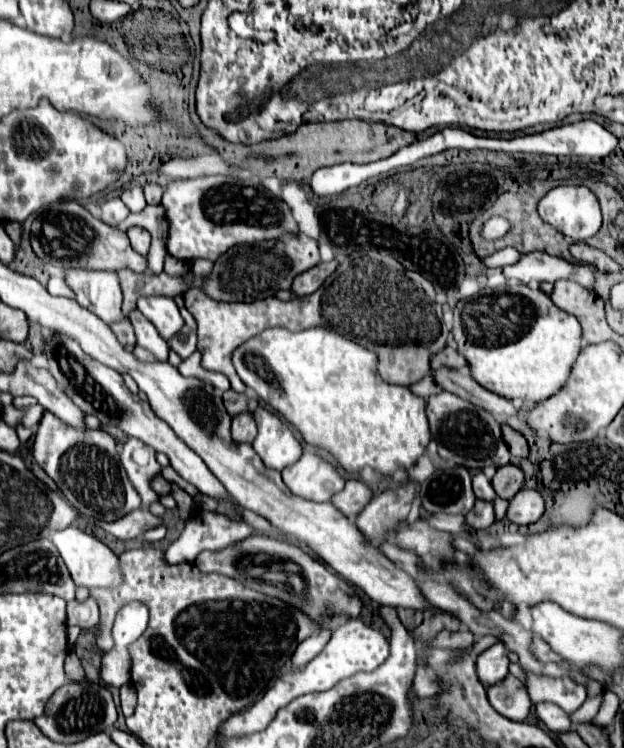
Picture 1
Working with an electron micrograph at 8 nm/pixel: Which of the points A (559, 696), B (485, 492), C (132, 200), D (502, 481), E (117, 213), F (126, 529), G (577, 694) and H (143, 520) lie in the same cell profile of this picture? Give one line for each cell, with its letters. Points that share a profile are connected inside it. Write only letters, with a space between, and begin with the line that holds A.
A G
B
C
D
E
F H

